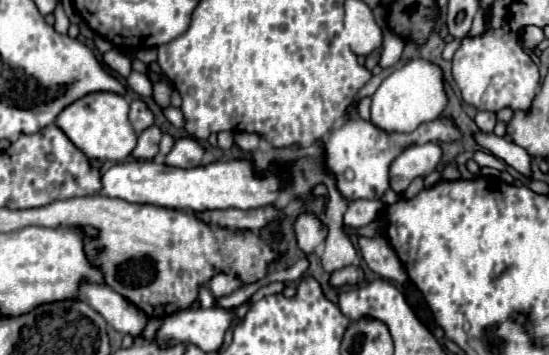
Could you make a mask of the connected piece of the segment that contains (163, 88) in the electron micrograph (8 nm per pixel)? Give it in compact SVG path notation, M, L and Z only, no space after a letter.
M164 80L154 82L152 84L152 98L160 108L170 106L170 86L168 86L168 82L164 82Z

